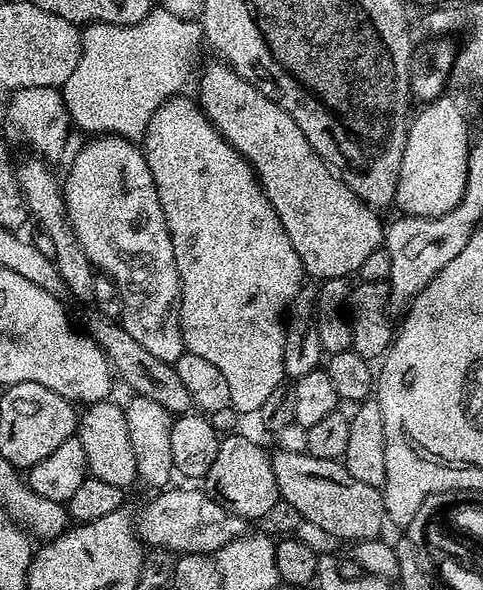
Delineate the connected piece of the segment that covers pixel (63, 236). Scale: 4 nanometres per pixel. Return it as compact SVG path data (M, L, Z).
M30 157L27 163L19 162L16 170L18 172L18 184L20 189L26 194L26 210L32 216L37 226L52 237L56 247L54 264L56 269L60 269L60 277L64 277L64 285L68 285L71 296L76 300L93 300L94 297L94 277L96 268L90 262L76 233L72 229L70 219L66 216L66 197L62 193L62 183L50 172L51 164L38 157Z

